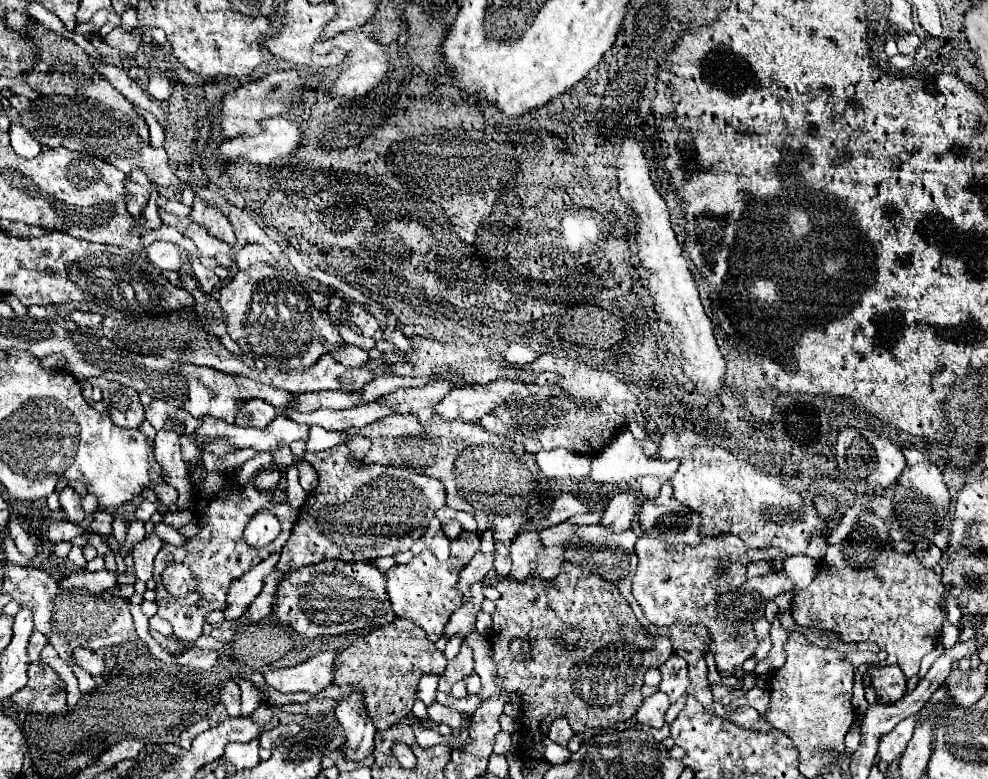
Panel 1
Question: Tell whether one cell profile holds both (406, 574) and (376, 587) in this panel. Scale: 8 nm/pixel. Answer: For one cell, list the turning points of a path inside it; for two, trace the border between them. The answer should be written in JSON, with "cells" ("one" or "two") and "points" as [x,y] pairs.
{"cells":"two","points":[[386,573],[386,592],[388,593],[388,598],[391,602],[392,610],[394,610],[394,614],[396,614],[397,617]]}

